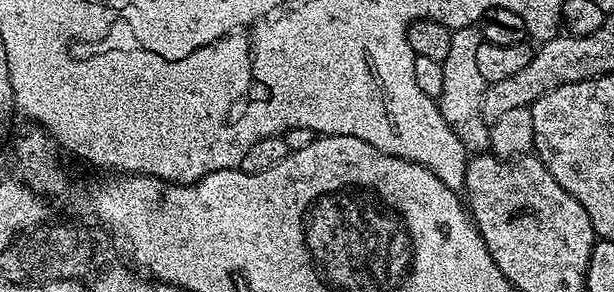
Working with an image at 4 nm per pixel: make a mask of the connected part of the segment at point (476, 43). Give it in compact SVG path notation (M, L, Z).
M476 25L461 27L452 31L450 49L443 64L443 93L438 104L444 120L452 125L453 132L463 142L466 151L484 153L489 148L489 125L482 118L481 102L487 87L485 79L476 65L475 53L484 43L481 29Z

